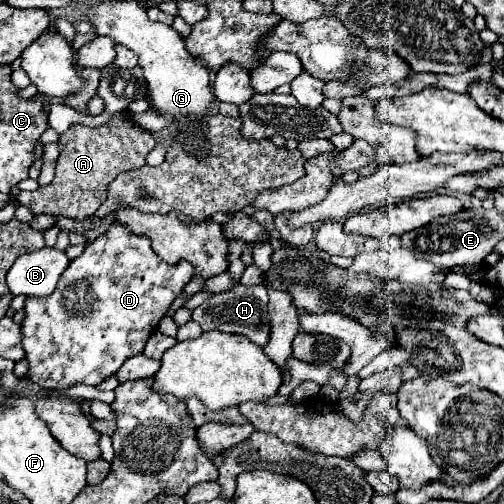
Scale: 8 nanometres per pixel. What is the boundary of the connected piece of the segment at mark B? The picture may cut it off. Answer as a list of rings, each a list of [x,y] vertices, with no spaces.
[[[42,248],[30,254],[22,254],[8,270],[6,284],[12,294],[48,296],[54,292],[68,264],[70,258],[66,252],[56,248]]]

